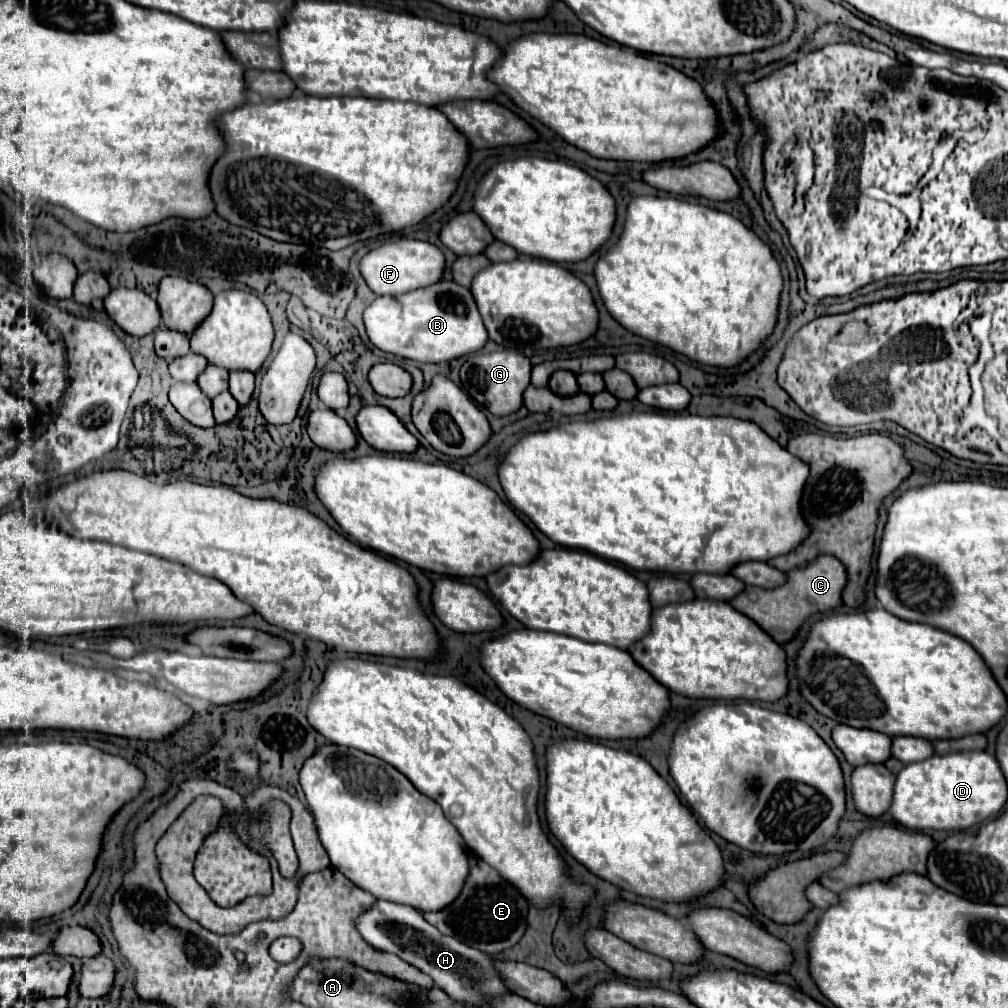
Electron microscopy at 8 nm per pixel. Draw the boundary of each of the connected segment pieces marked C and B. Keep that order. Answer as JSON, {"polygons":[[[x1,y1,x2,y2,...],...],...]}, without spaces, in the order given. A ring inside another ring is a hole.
{"polygons":[[[823,555,815,559,811,565,789,571,789,581,775,589,761,589,761,587,745,587,741,595,737,595,733,601,729,601,737,611,743,615,755,619,775,641,789,643,793,635,797,637,801,625,805,619,809,619,815,613,823,613,829,609,839,607,843,587,847,585,847,573,843,563,831,555]],[[439,281,405,295,377,297,365,309,363,321,375,347,419,363,443,363,459,359,483,349,489,339,471,291,455,281]]]}

